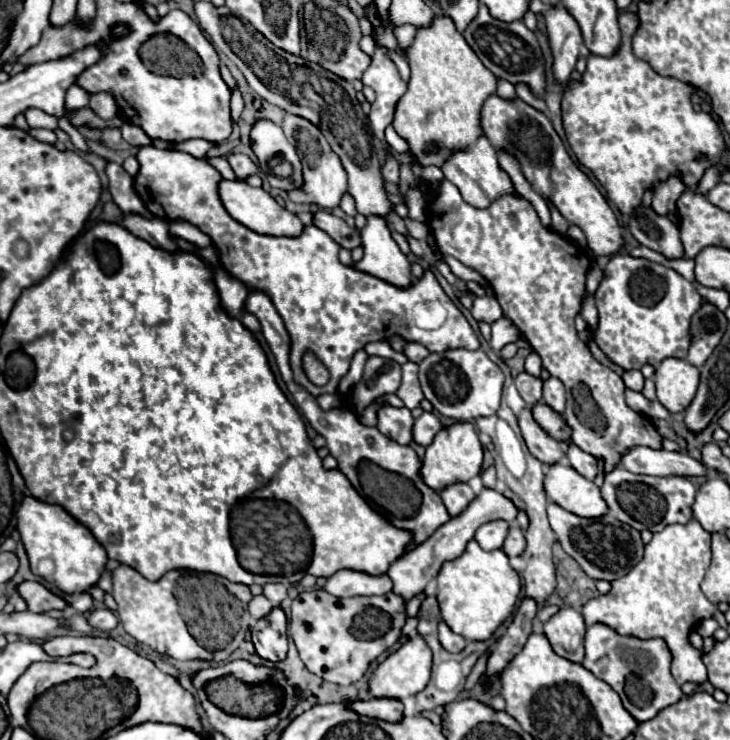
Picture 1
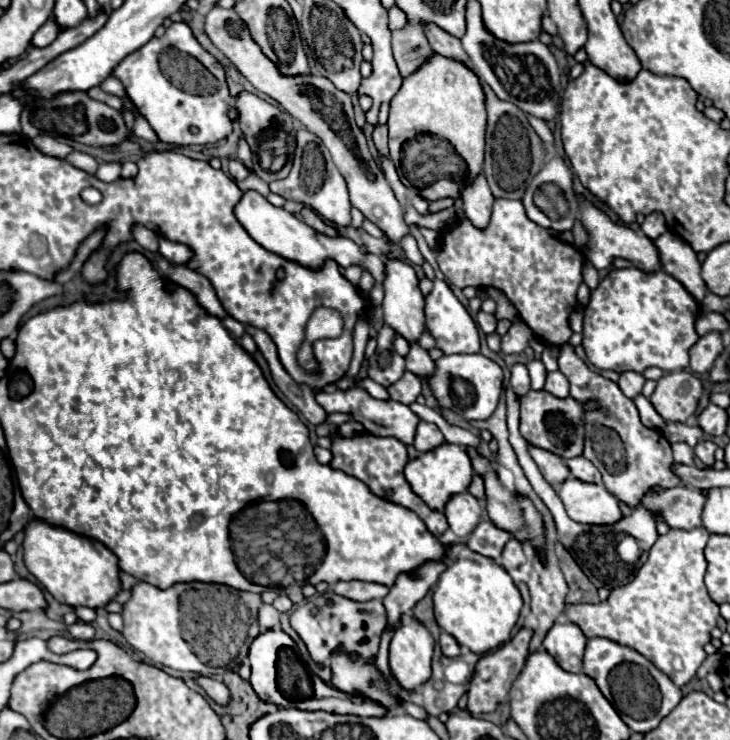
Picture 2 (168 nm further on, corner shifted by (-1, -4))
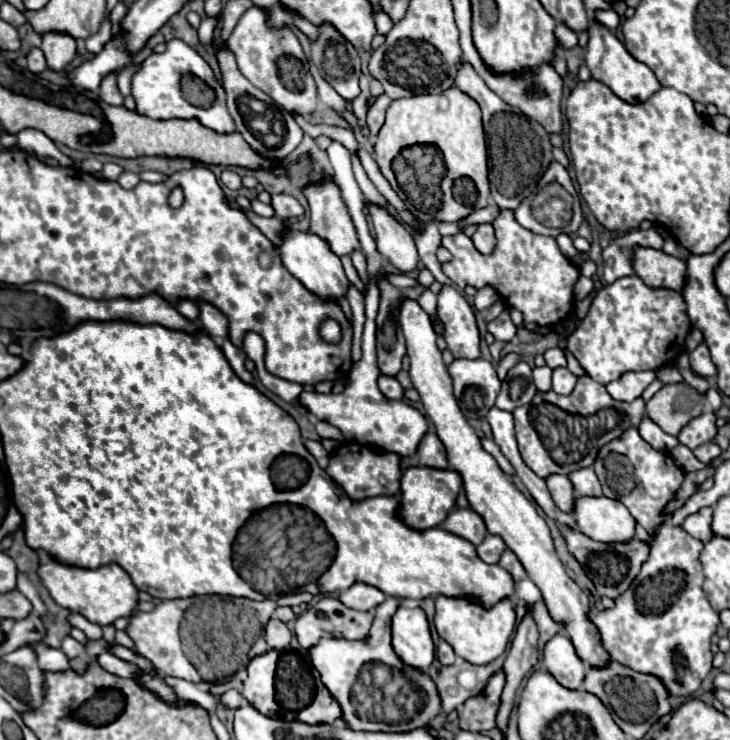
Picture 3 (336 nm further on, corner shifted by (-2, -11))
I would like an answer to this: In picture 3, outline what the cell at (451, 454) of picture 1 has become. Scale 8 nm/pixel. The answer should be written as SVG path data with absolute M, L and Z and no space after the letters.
M410 467L404 471L400 481L402 501L400 501L400 517L406 525L422 531L430 527L438 527L446 515L456 507L456 497L462 489L462 479L458 471L452 469L434 469L434 467Z

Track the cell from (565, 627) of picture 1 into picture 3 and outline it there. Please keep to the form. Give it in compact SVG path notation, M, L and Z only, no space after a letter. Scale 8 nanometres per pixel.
M554 635L544 647L544 667L556 677L556 681L568 689L580 689L586 669L586 663L580 663L572 641L566 635Z

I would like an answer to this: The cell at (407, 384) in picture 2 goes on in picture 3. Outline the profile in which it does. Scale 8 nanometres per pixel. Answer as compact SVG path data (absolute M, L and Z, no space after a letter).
M380 375L378 387L380 387L380 391L382 391L388 399L398 399L398 401L404 399L404 387L402 387L394 377L384 377L384 375Z

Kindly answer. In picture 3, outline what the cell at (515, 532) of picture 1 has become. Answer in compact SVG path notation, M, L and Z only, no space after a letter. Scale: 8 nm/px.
M506 549L506 551L504 551L504 555L500 557L498 565L500 565L502 569L506 569L506 571L508 571L510 575L512 575L512 579L514 579L514 581L520 581L520 579L526 579L526 571L524 571L522 563L520 563L520 561L516 559L514 551Z

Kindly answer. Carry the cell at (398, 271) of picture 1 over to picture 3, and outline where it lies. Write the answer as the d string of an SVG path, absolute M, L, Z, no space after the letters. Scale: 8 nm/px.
M404 297L404 303L400 303L398 321L400 321L402 333L406 337L412 385L420 393L424 409L426 409L428 417L432 419L432 423L436 425L436 433L446 447L450 467L462 475L464 491L470 501L470 507L482 515L488 531L492 535L502 537L504 543L508 545L508 549L512 549L516 553L516 557L524 565L528 577L538 585L552 619L558 623L564 623L568 627L568 637L572 639L578 657L588 665L606 665L610 661L610 657L602 649L598 629L588 621L588 597L566 575L564 565L560 563L560 559L554 551L554 543L552 543L550 529L548 529L546 521L538 515L536 507L512 485L508 475L498 467L496 459L480 447L478 435L464 419L458 403L454 399L452 379L446 371L446 365L442 363L442 353L436 347L438 335L432 327L428 313L418 305L418 301Z

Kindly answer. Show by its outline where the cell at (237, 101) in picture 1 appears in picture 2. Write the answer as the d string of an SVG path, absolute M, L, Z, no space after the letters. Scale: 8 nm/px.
M242 137L239 141L237 156L247 168L253 168L252 152L246 140Z

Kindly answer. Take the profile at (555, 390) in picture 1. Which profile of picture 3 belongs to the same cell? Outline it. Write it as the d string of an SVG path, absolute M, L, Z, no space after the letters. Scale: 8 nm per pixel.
M554 369L554 375L552 375L552 391L560 393L560 395L570 395L574 391L574 385L576 385L576 377L568 371L568 369Z

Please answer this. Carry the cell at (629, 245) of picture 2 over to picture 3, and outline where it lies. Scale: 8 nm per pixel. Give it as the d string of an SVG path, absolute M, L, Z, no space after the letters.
M650 247L632 249L632 267L648 287L666 287L680 291L684 285L686 263L664 251Z

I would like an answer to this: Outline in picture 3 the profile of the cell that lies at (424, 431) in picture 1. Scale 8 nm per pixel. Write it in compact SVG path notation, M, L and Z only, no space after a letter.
M426 433L422 437L418 445L418 459L420 459L420 465L426 465L426 467L436 467L436 469L448 467L444 445L440 443L436 433Z

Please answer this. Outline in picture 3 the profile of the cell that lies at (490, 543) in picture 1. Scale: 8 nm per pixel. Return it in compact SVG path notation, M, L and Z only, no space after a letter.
M486 535L484 537L484 541L476 547L476 553L480 555L480 559L484 561L484 563L498 563L498 559L500 559L500 555L504 553L504 549L506 549L506 545L504 545L504 541L500 539L500 537L496 537L496 535Z

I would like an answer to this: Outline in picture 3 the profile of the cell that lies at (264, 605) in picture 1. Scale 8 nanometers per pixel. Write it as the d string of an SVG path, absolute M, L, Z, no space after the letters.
M272 617L266 625L266 643L270 649L278 649L278 651L286 651L290 649L290 629L286 623L282 623L280 619Z

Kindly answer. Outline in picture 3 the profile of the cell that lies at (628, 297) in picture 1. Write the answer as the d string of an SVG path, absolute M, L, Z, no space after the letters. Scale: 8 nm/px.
M638 275L620 277L614 283L602 287L580 321L576 331L568 337L566 349L580 361L588 377L608 385L628 371L658 371L660 367L676 363L678 355L686 349L686 335L690 331L690 319L686 315L686 303L680 291L674 289L652 289Z

